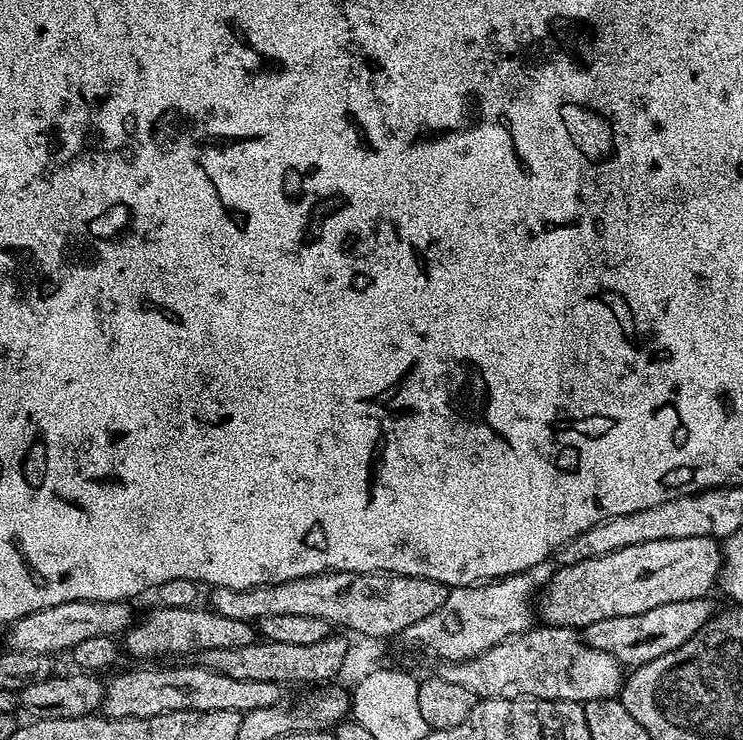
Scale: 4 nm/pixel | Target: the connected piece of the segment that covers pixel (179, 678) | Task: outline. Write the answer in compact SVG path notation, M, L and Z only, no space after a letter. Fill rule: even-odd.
M136 666L140 668L132 668L129 672L117 671L111 681L107 681L104 690L104 707L102 709L103 715L109 716L112 720L118 718L150 718L151 716L157 716L158 714L170 714L171 712L177 712L178 710L234 710L238 713L253 712L254 710L262 710L263 708L275 708L281 703L280 692L282 692L281 685L274 682L246 682L242 678L226 678L226 674L218 674L214 670L203 666L195 666L196 668L144 668L148 666Z

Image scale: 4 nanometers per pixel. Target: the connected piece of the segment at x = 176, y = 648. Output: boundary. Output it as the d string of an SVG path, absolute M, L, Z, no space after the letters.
M197 606L194 608L162 608L153 607L153 612L148 612L144 617L137 619L127 632L123 633L122 644L132 656L137 656L137 661L144 662L147 656L188 656L199 654L206 650L235 650L238 646L250 646L257 643L258 632L249 621L238 618L226 618L222 614L213 612L207 607Z

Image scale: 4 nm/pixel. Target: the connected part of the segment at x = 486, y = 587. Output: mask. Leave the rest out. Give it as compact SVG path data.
M528 574L501 576L499 580L451 589L446 602L442 602L434 614L422 618L422 622L414 622L414 626L403 632L402 640L412 648L421 648L428 656L437 656L440 662L459 664L461 660L469 660L498 646L511 636L521 636L534 624L532 578Z

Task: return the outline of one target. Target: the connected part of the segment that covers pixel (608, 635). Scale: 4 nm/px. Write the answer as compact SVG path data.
M708 596L690 598L686 602L666 602L666 606L654 606L654 610L646 610L646 614L626 614L622 618L590 622L590 626L582 629L582 639L594 646L594 650L613 656L622 666L635 666L654 662L654 658L678 650L682 642L690 642L690 638L694 638L717 612L718 607Z

